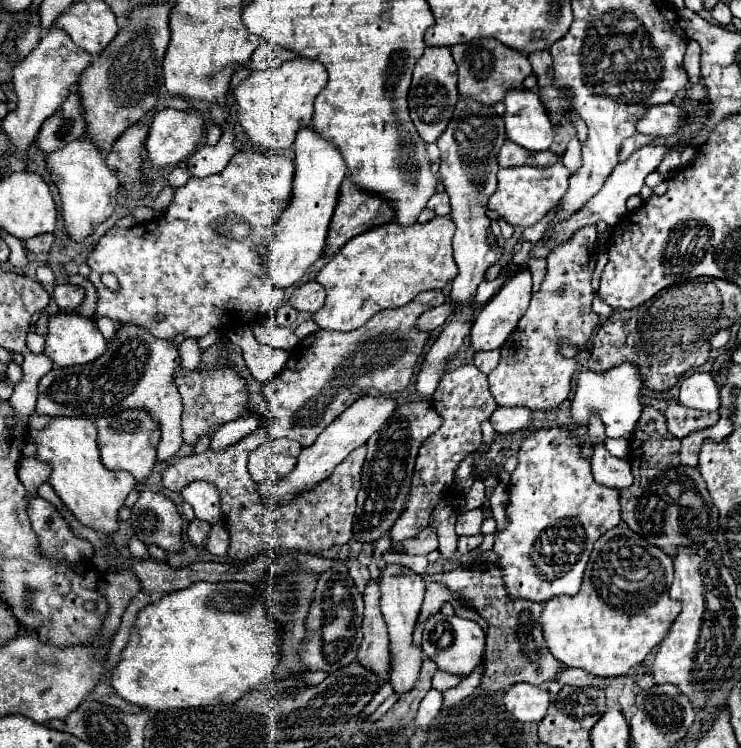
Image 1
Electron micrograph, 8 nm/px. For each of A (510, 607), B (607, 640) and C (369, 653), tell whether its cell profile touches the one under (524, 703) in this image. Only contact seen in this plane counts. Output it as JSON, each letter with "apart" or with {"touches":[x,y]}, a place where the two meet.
{"A":{"touches":[527,683]},"B":"apart","C":"apart"}

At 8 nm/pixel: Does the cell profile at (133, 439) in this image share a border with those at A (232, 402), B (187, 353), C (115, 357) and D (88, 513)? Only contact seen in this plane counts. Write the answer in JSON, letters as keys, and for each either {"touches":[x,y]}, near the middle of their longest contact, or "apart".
{"A":"apart","B":"apart","C":{"touches":[149,415]},"D":{"touches":[103,463]}}

